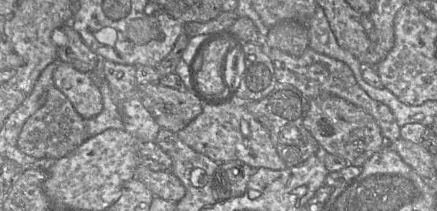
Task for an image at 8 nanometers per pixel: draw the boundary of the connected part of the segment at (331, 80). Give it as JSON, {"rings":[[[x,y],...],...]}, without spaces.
{"rings":[[[308,47],[302,55],[295,57],[276,48],[266,48],[278,83],[289,84],[299,90],[308,100],[317,97],[337,96],[371,115],[379,125],[386,143],[400,138],[400,128],[388,106],[373,100],[357,83],[353,71],[342,61],[320,54]]]}

